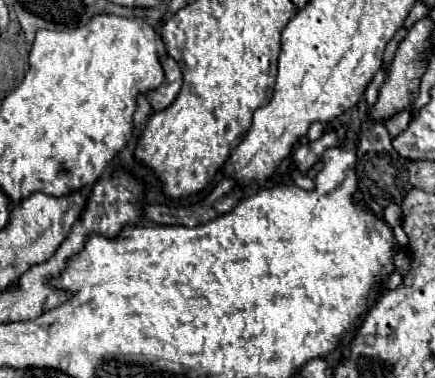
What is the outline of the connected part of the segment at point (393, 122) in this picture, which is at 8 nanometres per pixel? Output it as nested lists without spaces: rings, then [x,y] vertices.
[[[409,105],[405,111],[401,111],[401,115],[393,115],[393,119],[385,119],[385,127],[389,129],[391,137],[397,137],[399,133],[403,133],[409,127],[411,117],[413,117],[413,109]]]

